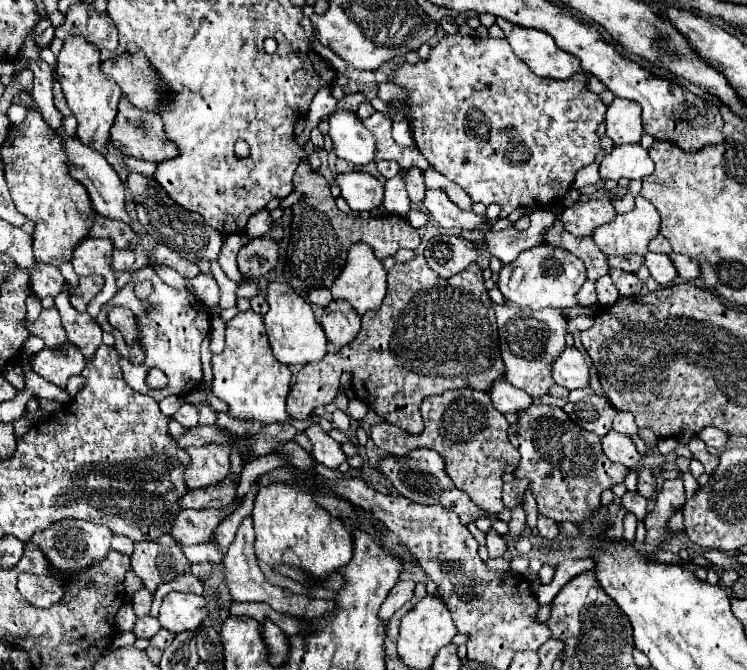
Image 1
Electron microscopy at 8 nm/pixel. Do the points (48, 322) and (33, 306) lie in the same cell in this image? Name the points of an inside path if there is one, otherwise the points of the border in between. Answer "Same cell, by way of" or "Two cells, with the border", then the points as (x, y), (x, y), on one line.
Two cells, with the border (25, 321), (33, 323), (33, 321), (36, 321), (40, 317), (40, 312), (43, 309)

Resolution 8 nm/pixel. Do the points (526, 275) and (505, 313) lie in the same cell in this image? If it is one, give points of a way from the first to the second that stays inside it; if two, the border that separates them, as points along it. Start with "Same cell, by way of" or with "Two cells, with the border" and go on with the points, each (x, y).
Two cells, with the border (505, 301), (513, 302), (514, 304), (518, 304), (519, 307), (528, 307), (532, 310), (543, 310), (547, 307), (563, 309)

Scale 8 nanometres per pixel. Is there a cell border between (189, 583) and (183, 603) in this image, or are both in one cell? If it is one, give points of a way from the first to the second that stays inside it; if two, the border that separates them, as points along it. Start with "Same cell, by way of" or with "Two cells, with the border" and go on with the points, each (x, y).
Two cells, with the border (157, 617), (164, 596), (166, 596), (166, 594), (169, 594), (170, 592), (178, 591), (202, 595)

